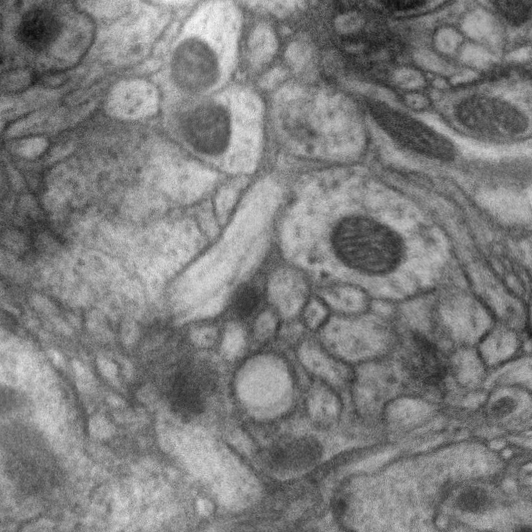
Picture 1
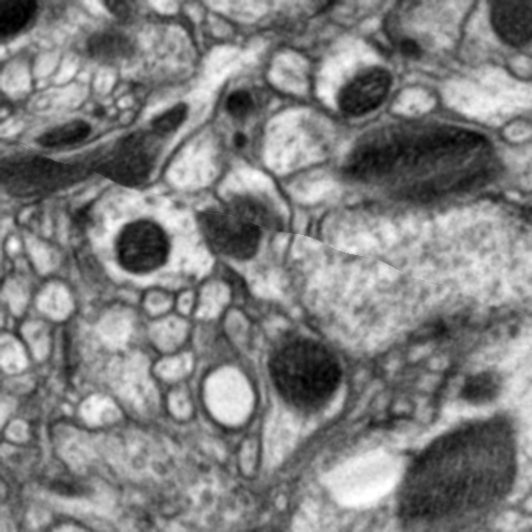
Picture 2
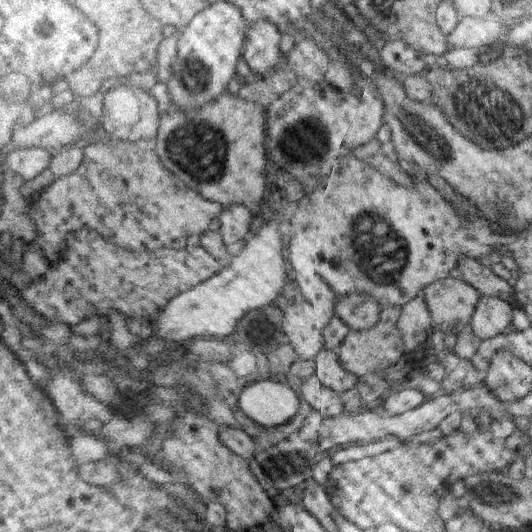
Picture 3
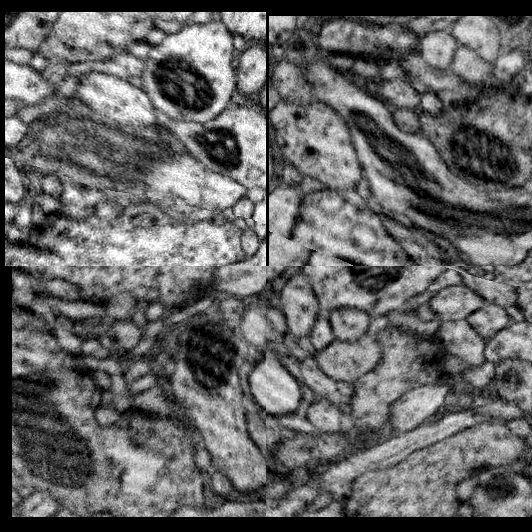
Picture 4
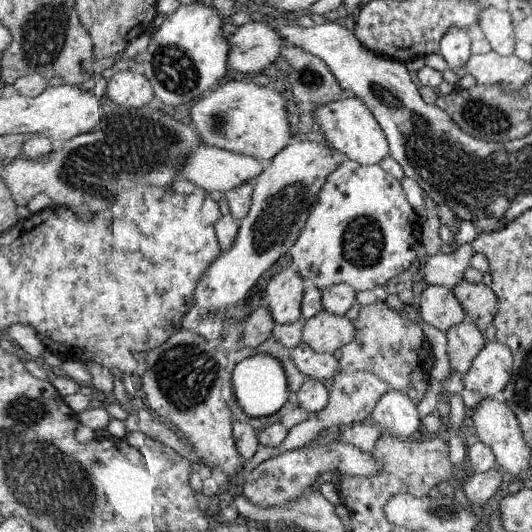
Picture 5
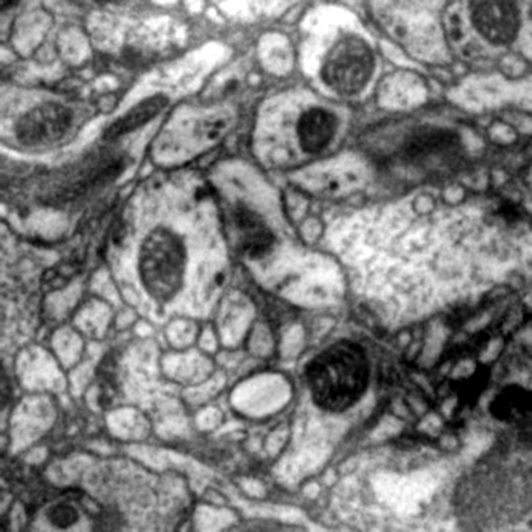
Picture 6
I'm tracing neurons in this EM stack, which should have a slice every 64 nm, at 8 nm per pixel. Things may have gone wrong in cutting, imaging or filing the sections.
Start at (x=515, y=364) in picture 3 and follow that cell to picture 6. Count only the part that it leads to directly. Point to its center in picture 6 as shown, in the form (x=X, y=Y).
(x=30, y=419)

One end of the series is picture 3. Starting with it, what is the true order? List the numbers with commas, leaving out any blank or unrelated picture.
3, 1, 4, 6, 5, 2

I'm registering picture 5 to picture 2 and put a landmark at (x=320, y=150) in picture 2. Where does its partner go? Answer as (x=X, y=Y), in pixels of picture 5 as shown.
(x=220, y=133)

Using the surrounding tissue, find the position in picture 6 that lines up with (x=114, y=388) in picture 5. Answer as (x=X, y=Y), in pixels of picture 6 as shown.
(x=415, y=363)

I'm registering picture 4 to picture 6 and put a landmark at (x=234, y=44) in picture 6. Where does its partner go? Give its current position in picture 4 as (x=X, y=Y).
(x=283, y=59)

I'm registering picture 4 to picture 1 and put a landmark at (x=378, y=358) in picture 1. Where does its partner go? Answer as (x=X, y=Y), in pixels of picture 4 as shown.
(x=376, y=368)

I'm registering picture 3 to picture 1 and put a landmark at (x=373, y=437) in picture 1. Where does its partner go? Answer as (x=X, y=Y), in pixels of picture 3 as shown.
(x=372, y=430)

